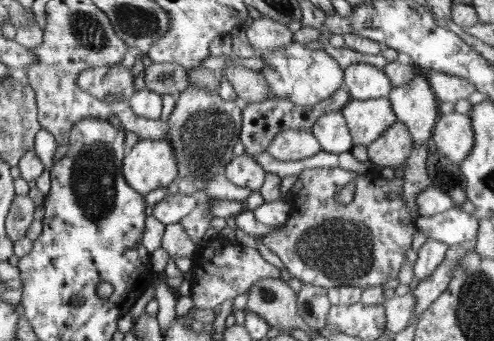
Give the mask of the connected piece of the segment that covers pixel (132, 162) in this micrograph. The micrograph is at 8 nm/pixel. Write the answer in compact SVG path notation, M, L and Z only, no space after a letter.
M139 139L130 150L130 154L124 156L122 174L126 182L143 196L158 188L169 187L178 176L178 165L172 145L164 140Z

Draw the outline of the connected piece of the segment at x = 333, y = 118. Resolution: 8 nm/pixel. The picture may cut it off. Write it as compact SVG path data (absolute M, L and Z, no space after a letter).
M341 111L322 114L311 128L321 150L332 154L349 152L354 144L352 135Z

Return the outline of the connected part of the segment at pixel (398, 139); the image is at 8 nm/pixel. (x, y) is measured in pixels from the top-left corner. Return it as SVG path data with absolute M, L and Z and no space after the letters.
M396 120L380 138L367 146L367 152L369 161L379 169L405 164L412 148L412 134L400 120Z

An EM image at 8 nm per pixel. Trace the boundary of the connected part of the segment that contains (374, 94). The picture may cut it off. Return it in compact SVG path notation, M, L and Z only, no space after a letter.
M363 62L345 68L344 83L351 99L356 100L387 98L393 90L382 69Z

